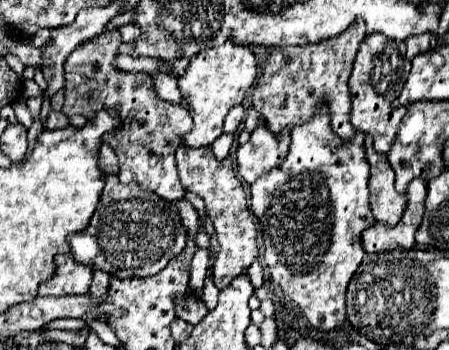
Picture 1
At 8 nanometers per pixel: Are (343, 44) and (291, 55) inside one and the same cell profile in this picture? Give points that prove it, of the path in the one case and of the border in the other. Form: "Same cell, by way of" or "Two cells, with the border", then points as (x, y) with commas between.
Same cell, by way of (315, 49)

